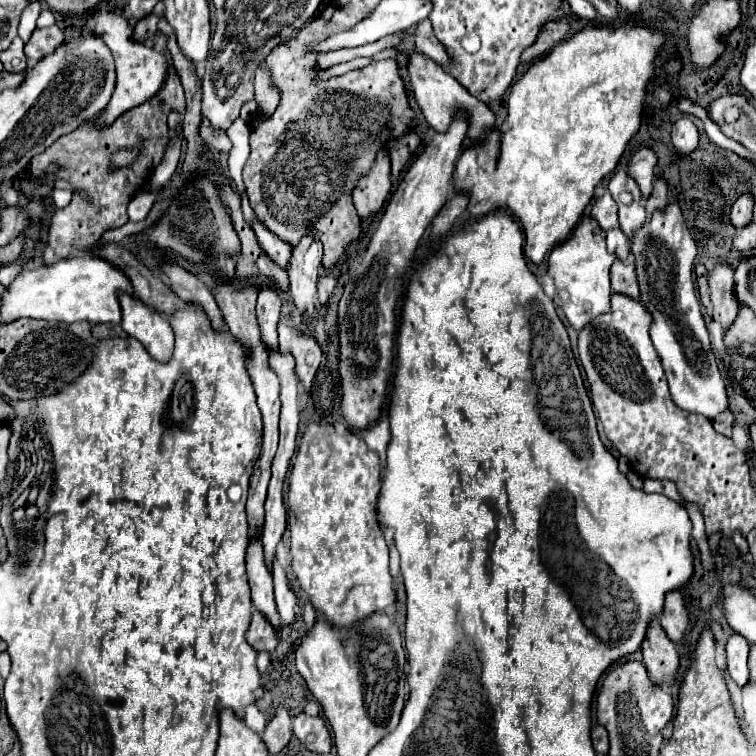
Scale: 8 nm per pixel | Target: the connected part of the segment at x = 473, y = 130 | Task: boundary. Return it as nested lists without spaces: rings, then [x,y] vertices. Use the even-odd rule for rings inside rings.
[[[411,53],[409,59],[409,75],[411,75],[411,83],[413,83],[413,93],[415,99],[427,119],[427,123],[439,131],[445,133],[451,125],[451,121],[459,115],[465,115],[469,121],[469,129],[467,129],[467,139],[469,141],[479,141],[485,133],[489,133],[495,127],[495,115],[493,111],[479,101],[477,97],[473,97],[457,79],[453,79],[453,75],[449,75],[447,71],[443,71],[443,67],[439,67],[435,61],[427,59],[421,53]]]

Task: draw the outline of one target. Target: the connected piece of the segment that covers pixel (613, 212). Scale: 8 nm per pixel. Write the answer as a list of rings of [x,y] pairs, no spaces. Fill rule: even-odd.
[[[605,191],[603,195],[599,195],[595,199],[595,205],[591,209],[591,215],[597,219],[597,223],[601,225],[603,231],[609,231],[609,229],[619,227],[617,207],[615,207],[615,201],[613,201],[613,197],[611,197],[609,191]]]

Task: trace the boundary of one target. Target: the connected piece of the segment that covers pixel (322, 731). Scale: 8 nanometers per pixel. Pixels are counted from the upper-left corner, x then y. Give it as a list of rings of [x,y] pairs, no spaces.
[[[299,713],[293,719],[295,737],[313,753],[329,753],[331,751],[331,733],[325,725],[323,717],[311,717],[307,713]]]

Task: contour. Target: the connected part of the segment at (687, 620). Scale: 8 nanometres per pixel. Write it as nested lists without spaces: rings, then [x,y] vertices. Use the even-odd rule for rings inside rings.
[[[679,591],[667,593],[665,609],[663,609],[659,623],[673,643],[683,641],[685,631],[691,627],[691,613],[689,613],[689,607],[687,607],[687,603]]]

